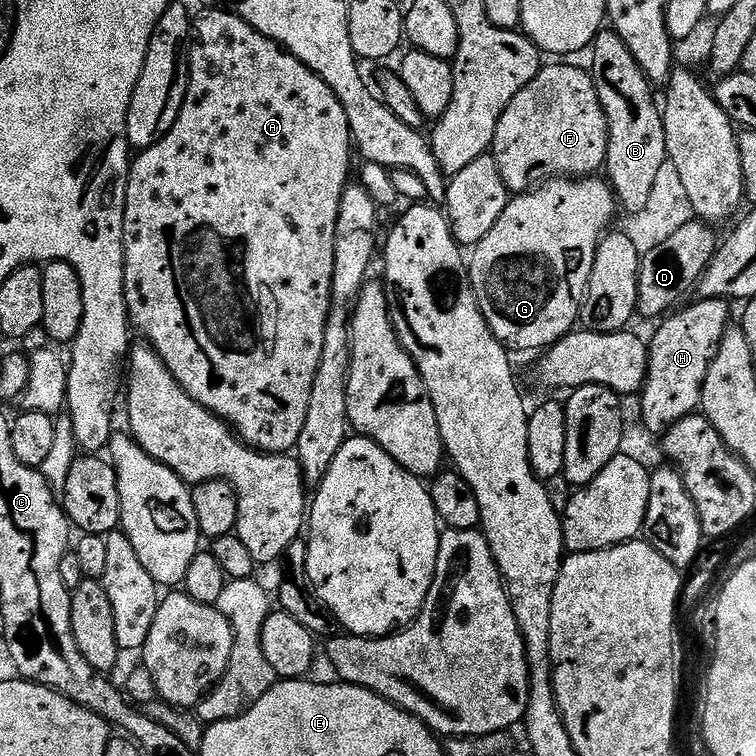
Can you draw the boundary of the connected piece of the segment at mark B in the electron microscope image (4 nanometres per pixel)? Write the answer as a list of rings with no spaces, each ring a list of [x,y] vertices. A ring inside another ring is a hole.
[[[602,30],[592,41],[590,49],[592,55],[592,68],[590,75],[594,82],[594,90],[598,90],[598,102],[602,102],[602,110],[606,114],[608,123],[608,158],[606,161],[607,183],[612,189],[613,196],[616,197],[617,205],[624,208],[628,214],[640,212],[646,202],[649,201],[650,192],[657,180],[658,170],[662,169],[662,164],[669,161],[666,150],[666,130],[664,129],[664,117],[661,105],[652,97],[654,86],[646,78],[642,66],[634,62],[634,54],[626,50],[626,42],[618,38],[618,34],[611,30]]]

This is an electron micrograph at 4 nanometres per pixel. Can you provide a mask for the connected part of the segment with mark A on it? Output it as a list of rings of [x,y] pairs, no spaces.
[[[208,12],[205,16],[197,15],[194,20],[194,43],[188,52],[188,89],[182,110],[174,122],[174,126],[154,146],[143,149],[140,156],[131,161],[128,169],[128,189],[126,190],[126,202],[124,203],[124,293],[126,294],[126,306],[128,307],[128,319],[131,327],[141,332],[143,339],[151,344],[162,358],[162,362],[174,374],[178,386],[194,398],[206,410],[210,410],[219,420],[231,426],[236,435],[258,452],[275,452],[277,454],[288,454],[293,451],[302,434],[302,426],[306,423],[306,410],[310,406],[310,390],[314,390],[314,374],[318,374],[318,362],[322,358],[322,342],[324,341],[324,331],[328,321],[328,309],[332,306],[332,275],[334,274],[334,238],[336,237],[336,227],[338,226],[338,210],[342,202],[344,189],[350,183],[348,171],[352,168],[352,156],[354,157],[354,145],[352,143],[352,131],[350,122],[346,122],[346,110],[342,110],[342,102],[318,78],[318,74],[311,72],[297,56],[292,56],[284,51],[279,44],[275,44],[270,38],[266,38],[257,28],[252,28],[244,17],[232,12]]]

